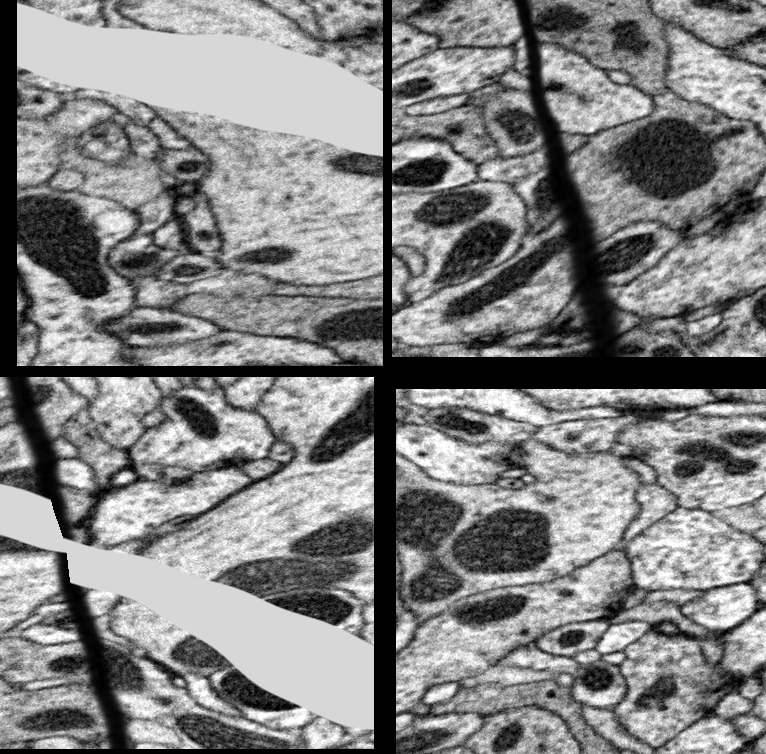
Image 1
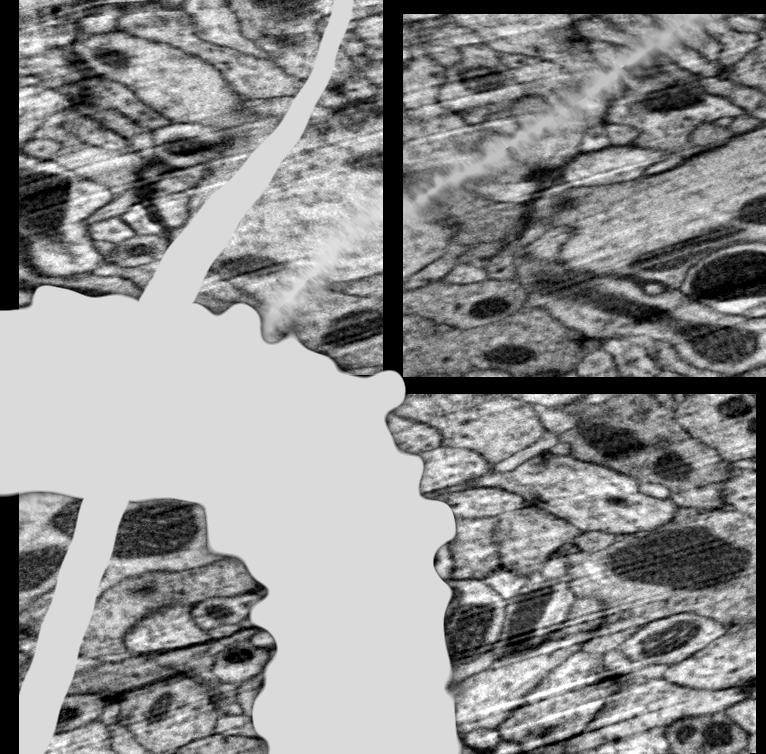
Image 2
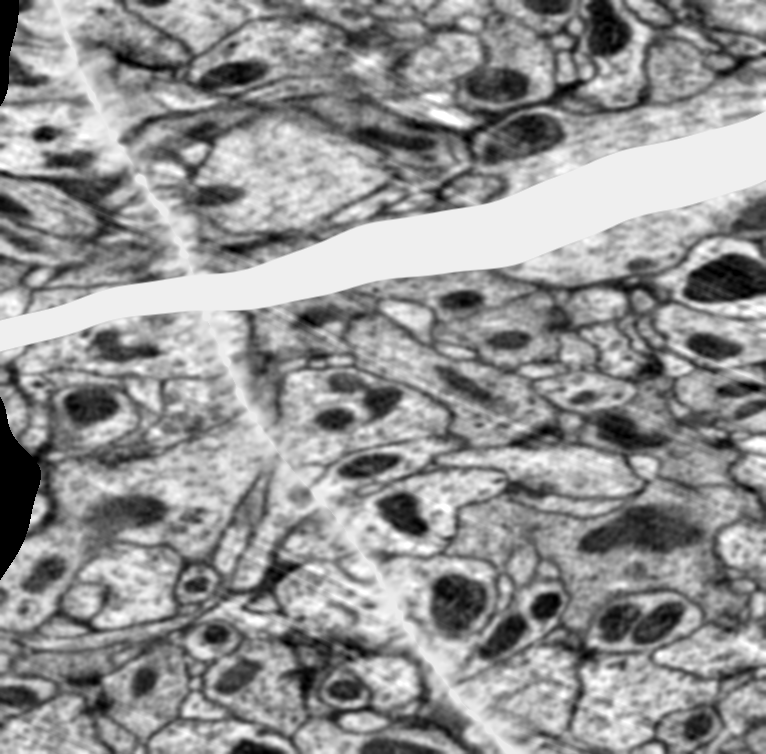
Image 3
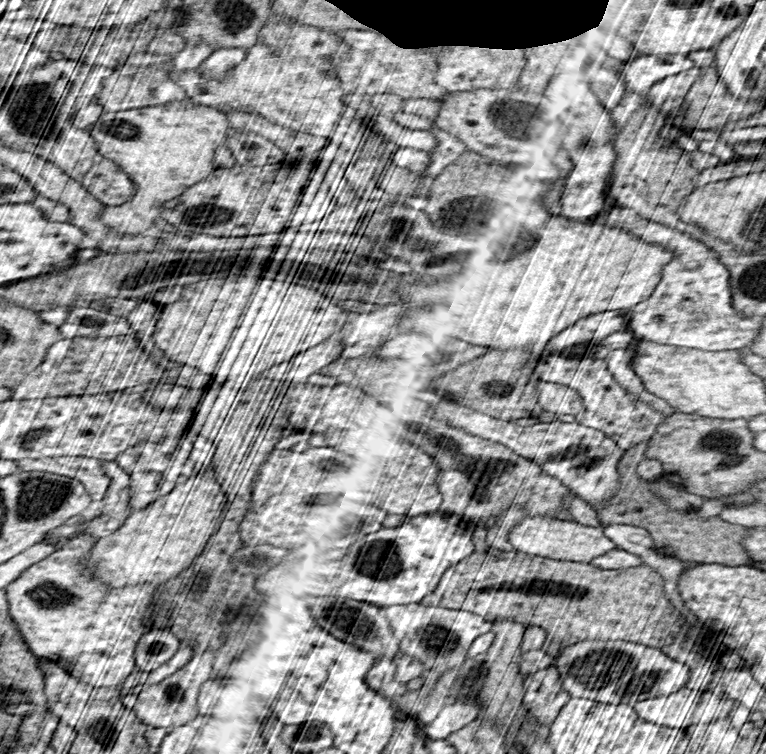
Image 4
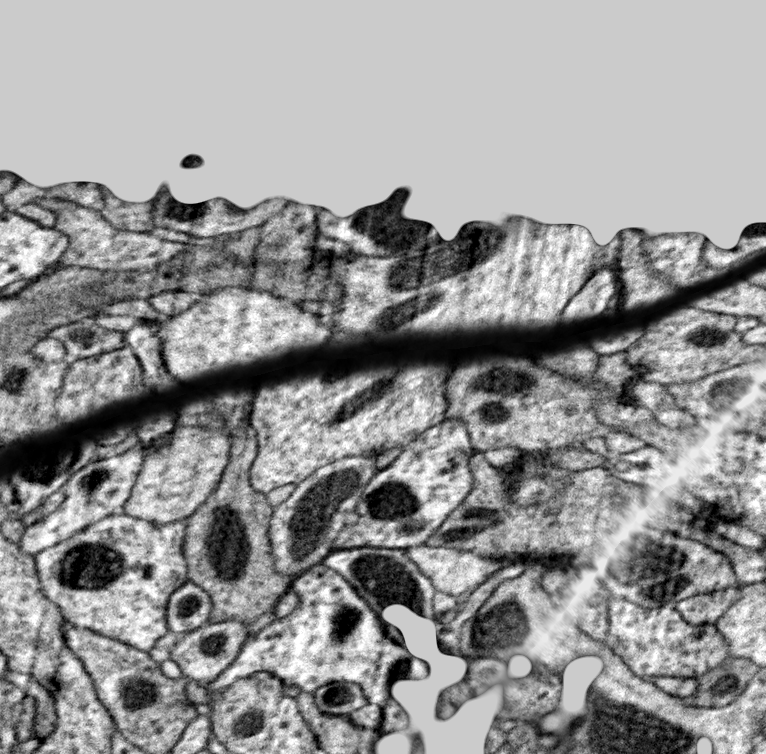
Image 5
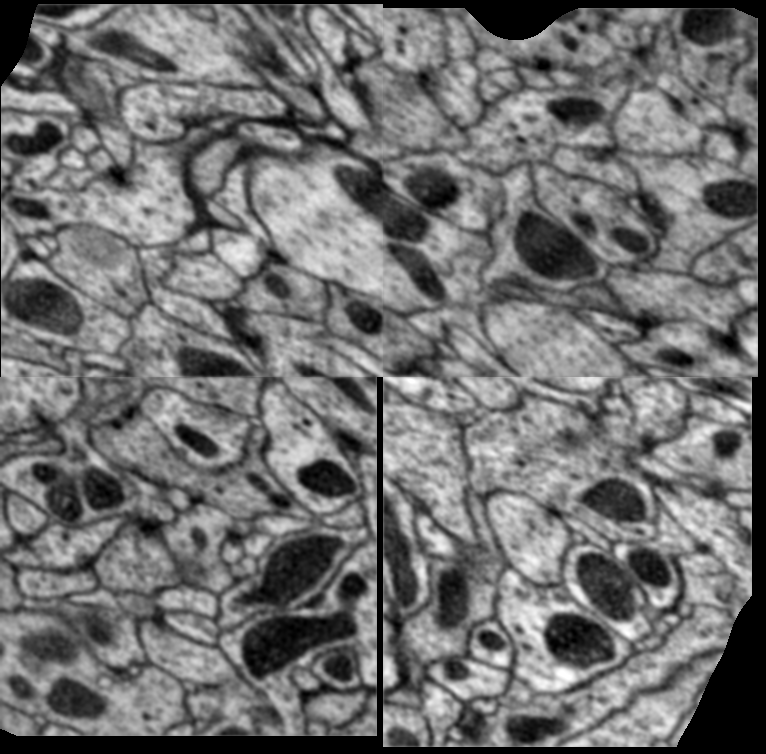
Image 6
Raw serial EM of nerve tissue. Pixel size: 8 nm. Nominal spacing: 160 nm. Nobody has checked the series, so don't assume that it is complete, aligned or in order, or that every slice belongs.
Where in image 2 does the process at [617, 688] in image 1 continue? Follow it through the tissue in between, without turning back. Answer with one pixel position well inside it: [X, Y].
[236, 664]

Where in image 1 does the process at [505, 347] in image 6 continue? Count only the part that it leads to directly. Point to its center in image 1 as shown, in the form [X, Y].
[308, 223]

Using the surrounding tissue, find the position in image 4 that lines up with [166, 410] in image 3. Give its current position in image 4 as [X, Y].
[122, 483]

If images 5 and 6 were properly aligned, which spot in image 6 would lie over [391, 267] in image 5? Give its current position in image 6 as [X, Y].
[425, 218]

